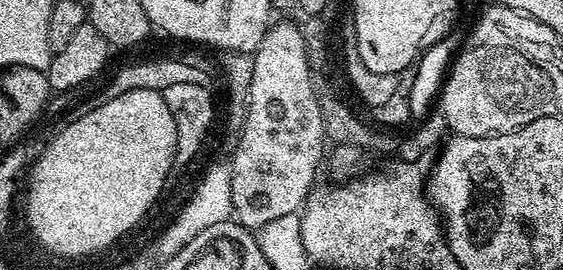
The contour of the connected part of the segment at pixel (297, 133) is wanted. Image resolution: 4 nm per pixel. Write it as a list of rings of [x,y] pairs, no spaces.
[[[274,21],[265,31],[263,40],[252,55],[254,72],[251,79],[249,111],[237,146],[231,150],[233,214],[236,221],[243,226],[260,228],[278,216],[298,213],[314,189],[313,181],[317,178],[317,169],[321,166],[327,139],[321,135],[317,105],[306,78],[306,52],[305,32],[298,23],[296,26],[293,22]]]

